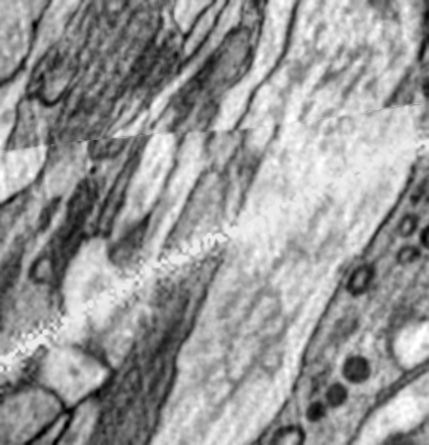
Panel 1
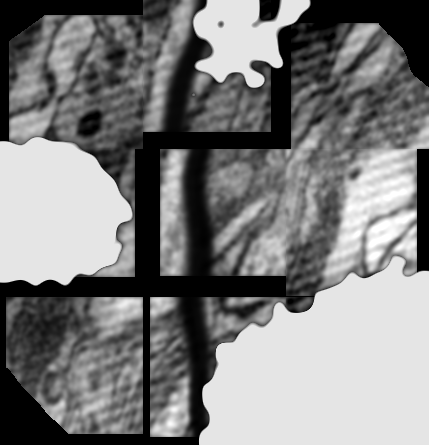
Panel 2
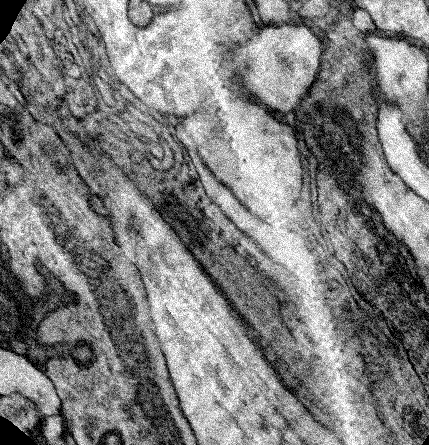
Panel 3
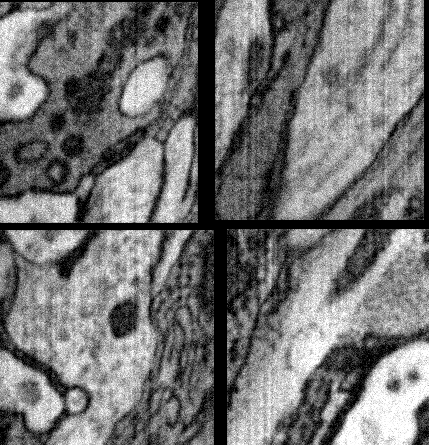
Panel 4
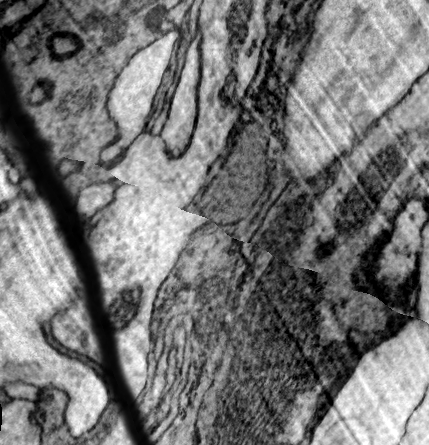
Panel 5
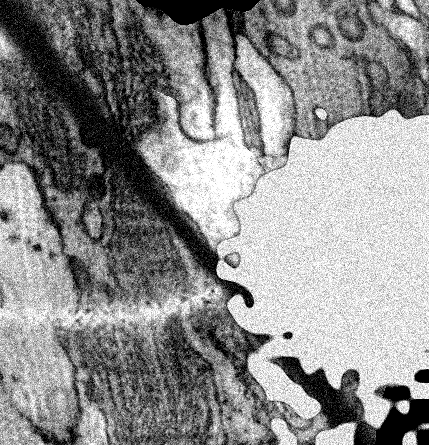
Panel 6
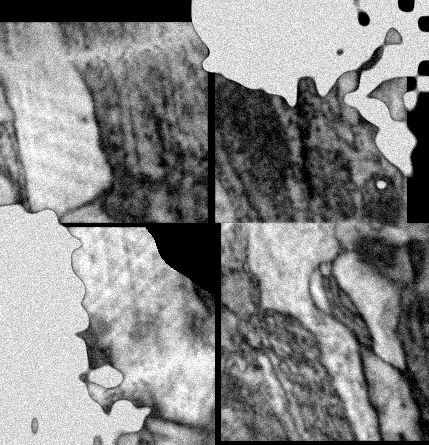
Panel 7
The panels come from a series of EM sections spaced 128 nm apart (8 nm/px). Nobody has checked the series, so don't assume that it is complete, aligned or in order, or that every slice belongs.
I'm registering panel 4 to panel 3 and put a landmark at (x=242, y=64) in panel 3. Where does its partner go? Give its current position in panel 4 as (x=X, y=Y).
(x=74, y=267)

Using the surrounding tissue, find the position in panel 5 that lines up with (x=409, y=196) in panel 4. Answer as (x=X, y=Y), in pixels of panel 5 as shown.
(x=396, y=196)

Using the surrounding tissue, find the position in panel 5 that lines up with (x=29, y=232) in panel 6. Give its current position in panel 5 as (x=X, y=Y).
(x=392, y=250)

